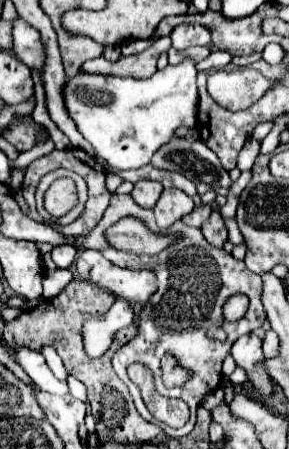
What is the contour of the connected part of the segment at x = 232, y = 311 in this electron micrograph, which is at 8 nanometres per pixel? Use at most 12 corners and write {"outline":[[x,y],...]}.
{"outline":[[231,296],[225,304],[225,318],[235,320],[247,308],[247,298]]}

